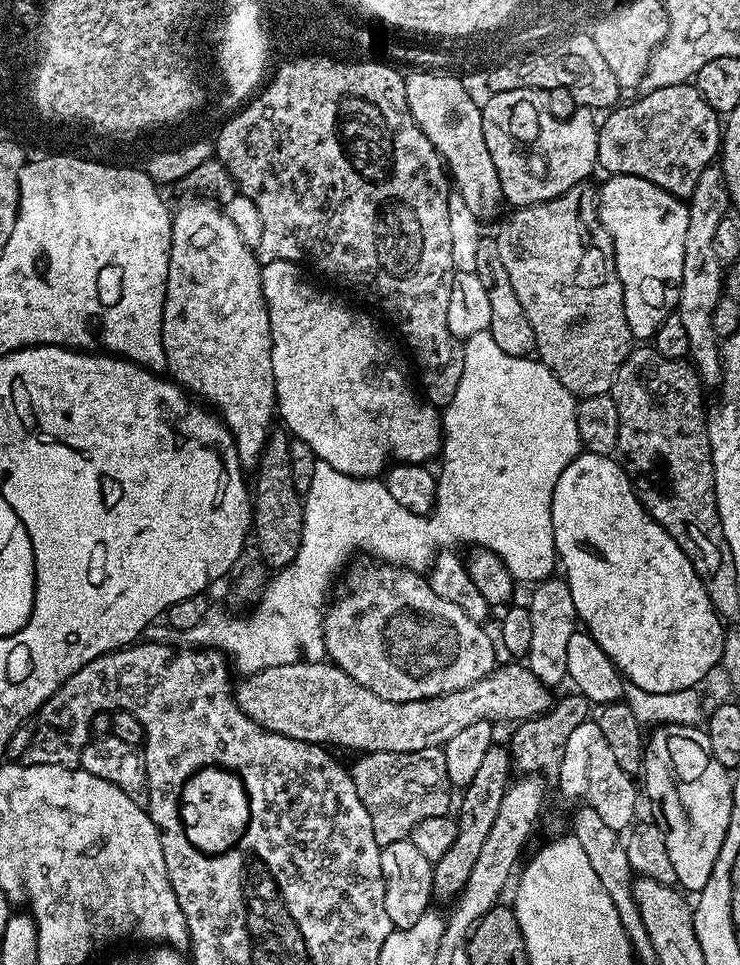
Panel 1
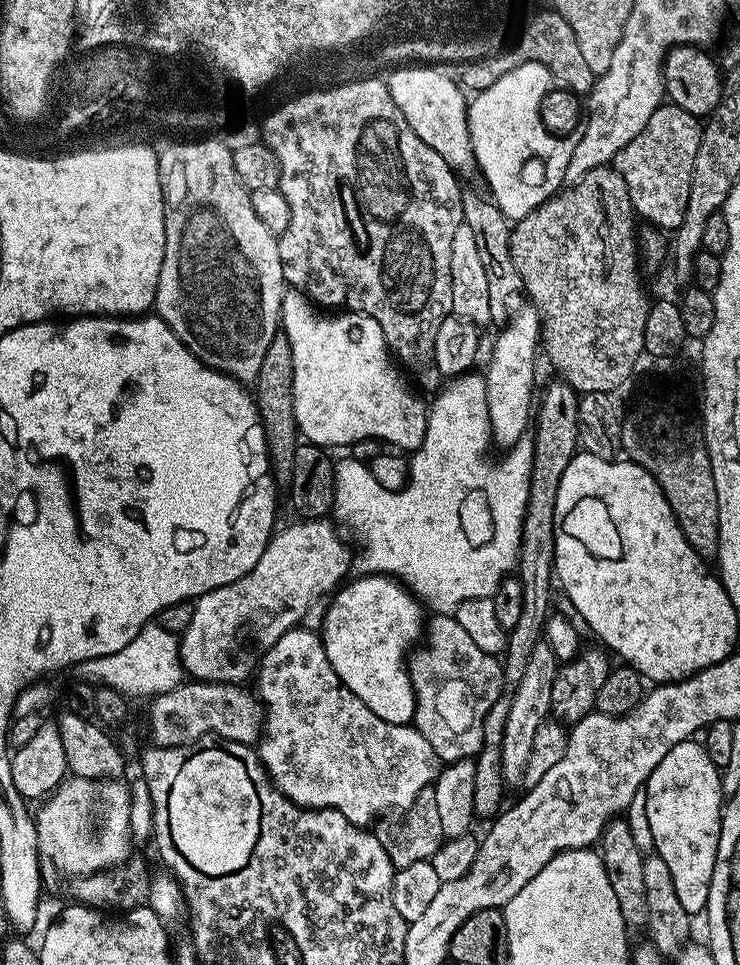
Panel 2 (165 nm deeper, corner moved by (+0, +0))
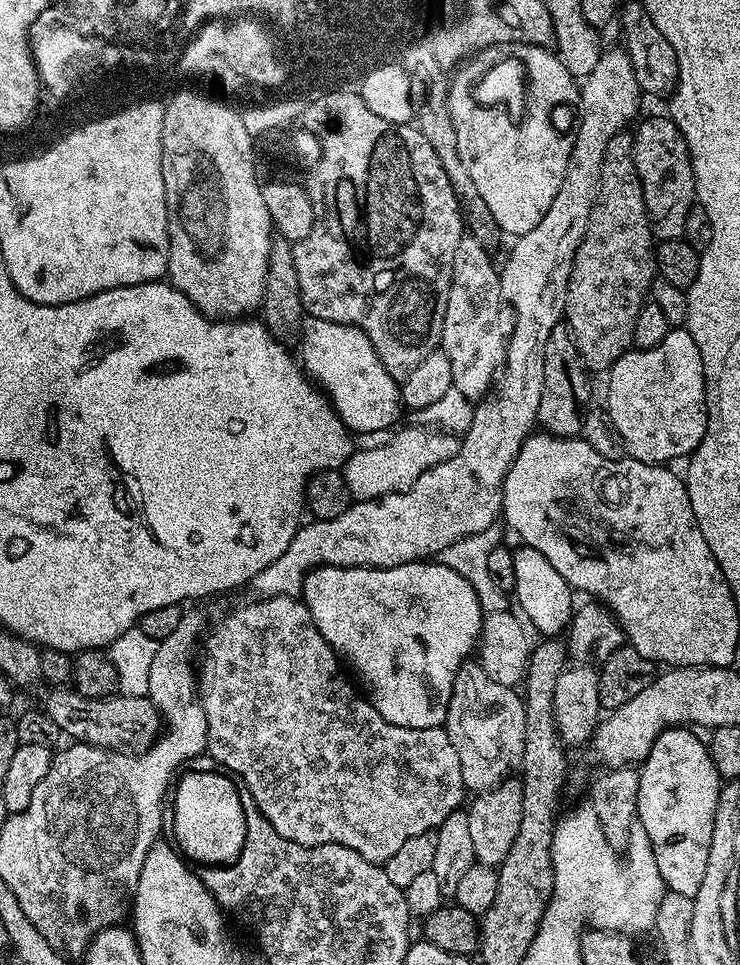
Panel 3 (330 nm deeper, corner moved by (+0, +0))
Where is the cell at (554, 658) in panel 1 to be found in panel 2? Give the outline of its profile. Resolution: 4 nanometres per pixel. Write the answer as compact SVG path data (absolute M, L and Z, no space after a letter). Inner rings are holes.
M539 643L531 651L530 662L520 682L511 689L512 701L507 715L505 734L501 742L501 776L505 785L520 784L524 779L524 771L530 762L530 750L534 748L534 734L544 720L549 719L552 703L550 690L554 690L554 678L558 661L554 650L546 643Z

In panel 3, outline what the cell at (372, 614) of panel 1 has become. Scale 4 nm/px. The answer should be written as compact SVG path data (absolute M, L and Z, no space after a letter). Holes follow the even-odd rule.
M475 659L465 660L452 683L446 731L454 750L458 750L462 782L469 793L487 792L509 779L508 771L515 769L524 755L525 730L521 693L516 688L502 686L502 682L494 682Z

